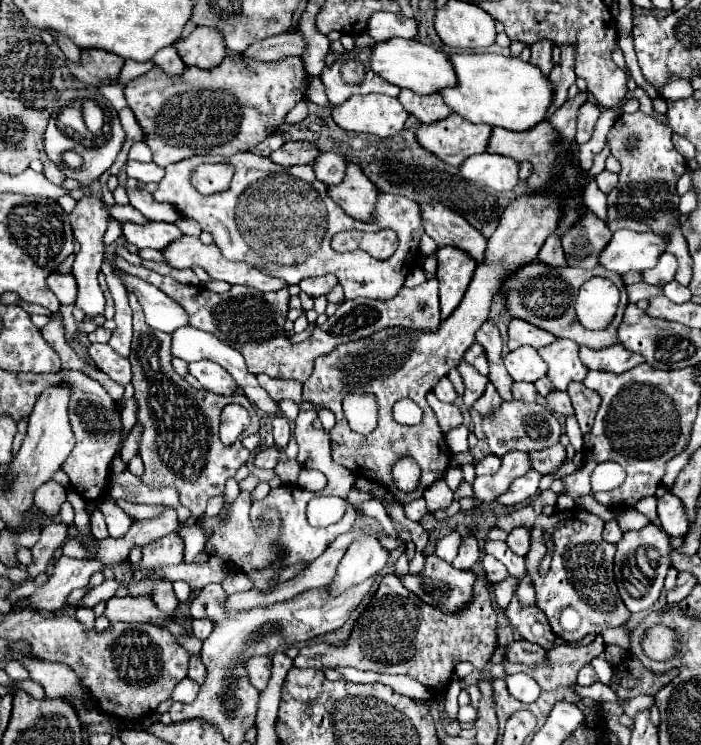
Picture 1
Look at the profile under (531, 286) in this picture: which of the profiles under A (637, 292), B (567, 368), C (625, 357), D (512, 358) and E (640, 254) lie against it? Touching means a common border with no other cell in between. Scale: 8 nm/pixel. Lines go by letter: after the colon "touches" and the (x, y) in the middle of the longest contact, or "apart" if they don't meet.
A: touches (626, 294)
B: touches (569, 339)
C: touches (597, 348)
D: apart
E: touches (609, 270)

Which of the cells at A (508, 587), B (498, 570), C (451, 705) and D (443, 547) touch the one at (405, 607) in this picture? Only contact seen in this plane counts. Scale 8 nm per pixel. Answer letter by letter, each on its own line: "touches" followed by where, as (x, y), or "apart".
A: touches (490, 592)
B: touches (487, 579)
C: touches (450, 684)
D: apart

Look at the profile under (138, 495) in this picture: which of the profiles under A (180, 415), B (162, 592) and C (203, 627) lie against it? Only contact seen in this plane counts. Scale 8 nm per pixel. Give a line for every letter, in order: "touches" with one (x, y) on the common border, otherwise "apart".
A: touches (167, 486)
B: apart
C: apart

